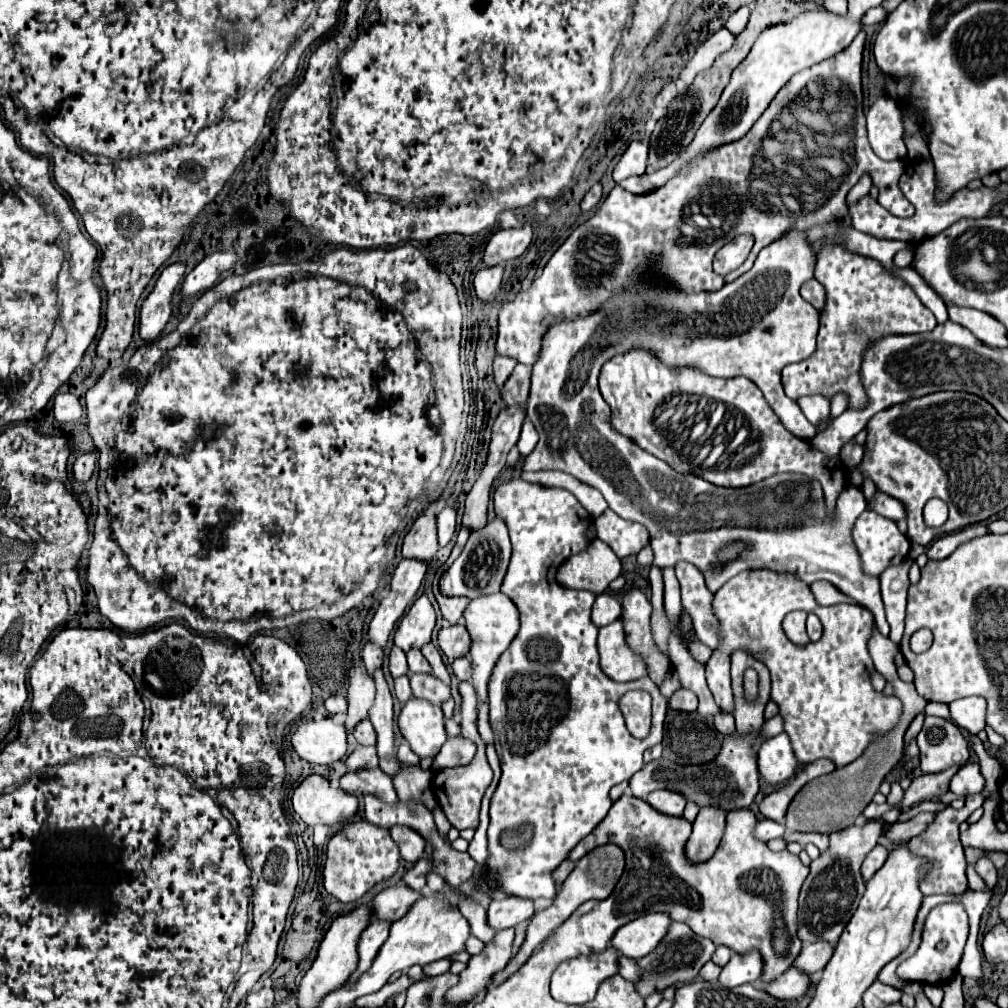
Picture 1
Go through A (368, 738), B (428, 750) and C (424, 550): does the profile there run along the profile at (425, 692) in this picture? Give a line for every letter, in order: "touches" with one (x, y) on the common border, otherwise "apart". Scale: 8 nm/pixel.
A: apart
B: touches (426, 700)
C: apart

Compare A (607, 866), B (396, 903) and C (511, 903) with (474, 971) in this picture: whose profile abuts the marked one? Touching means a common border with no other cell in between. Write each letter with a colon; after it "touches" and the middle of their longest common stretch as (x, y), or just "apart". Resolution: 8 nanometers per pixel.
A: touches (499, 970)
B: apart
C: touches (505, 928)

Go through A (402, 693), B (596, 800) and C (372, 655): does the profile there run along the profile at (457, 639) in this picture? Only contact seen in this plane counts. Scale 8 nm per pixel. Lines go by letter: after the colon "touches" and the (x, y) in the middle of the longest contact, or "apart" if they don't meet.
A: apart
B: touches (469, 636)
C: apart

